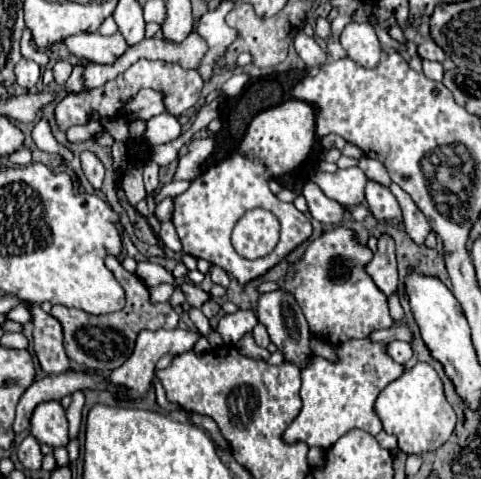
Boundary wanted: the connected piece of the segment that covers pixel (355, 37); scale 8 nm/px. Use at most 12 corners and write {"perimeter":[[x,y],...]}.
{"perimeter":[[350,22],[340,34],[348,58],[376,68],[382,56],[376,30]]}

